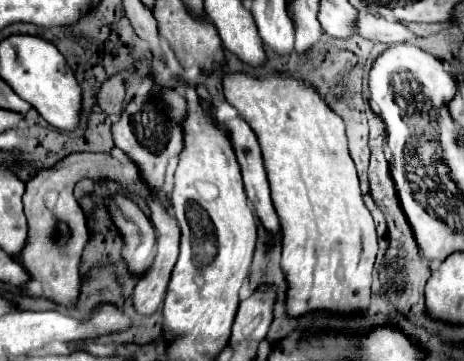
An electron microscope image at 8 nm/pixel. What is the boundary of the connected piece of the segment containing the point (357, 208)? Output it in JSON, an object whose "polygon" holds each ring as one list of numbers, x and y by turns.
{"polygon":[[227,74,223,76,225,98,237,108,259,138,267,178,271,184,273,206,279,214,283,228,283,258,281,268,289,282,287,312,301,316,309,310,335,310,353,312,365,310,371,298,371,270,377,256,377,234,373,218,363,204,355,164,347,150,347,136,343,120,325,106,321,96,305,82,285,76,249,76]]}

